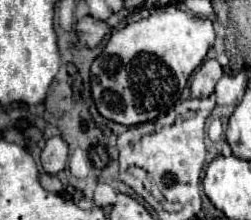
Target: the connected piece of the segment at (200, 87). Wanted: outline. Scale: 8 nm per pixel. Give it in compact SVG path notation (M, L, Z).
M207 59L191 79L191 95L193 97L209 97L215 91L217 81L223 77L223 69L215 59Z

